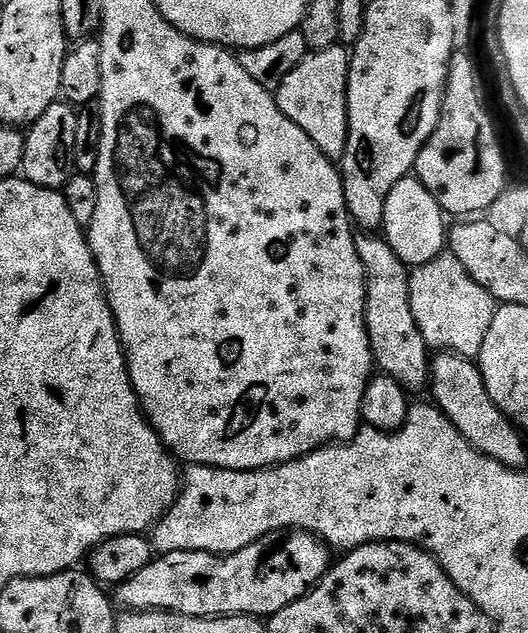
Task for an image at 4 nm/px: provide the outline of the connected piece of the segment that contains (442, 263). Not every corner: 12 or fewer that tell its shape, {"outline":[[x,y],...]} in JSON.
{"outline":[[445,251],[413,268],[429,350],[479,358],[498,302]]}

